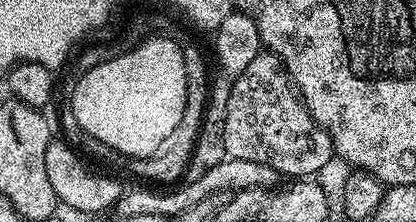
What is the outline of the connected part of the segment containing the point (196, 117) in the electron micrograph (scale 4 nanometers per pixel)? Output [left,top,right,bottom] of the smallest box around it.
[129,43,208,187]

